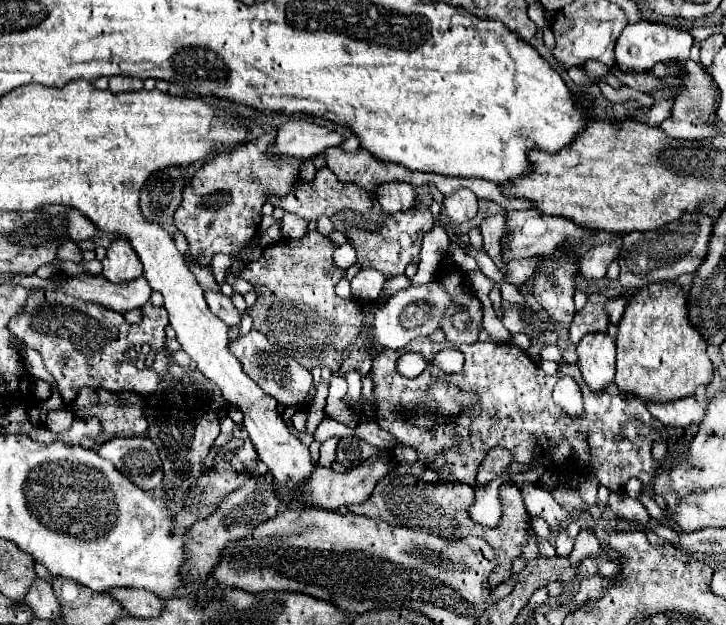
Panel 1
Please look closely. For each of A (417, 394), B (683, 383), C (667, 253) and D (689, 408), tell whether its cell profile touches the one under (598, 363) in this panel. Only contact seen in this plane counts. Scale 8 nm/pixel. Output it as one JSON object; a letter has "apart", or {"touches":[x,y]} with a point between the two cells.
{"A":{"touches":[587,383]},"B":{"touches":[615,359]},"C":"apart","D":"apart"}

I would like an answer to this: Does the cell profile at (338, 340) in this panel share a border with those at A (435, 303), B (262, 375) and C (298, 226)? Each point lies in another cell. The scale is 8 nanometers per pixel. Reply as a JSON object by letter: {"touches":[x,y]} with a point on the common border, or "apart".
{"A":{"touches":[373,322]},"B":{"touches":[281,349]},"C":{"touches":[295,238]}}

